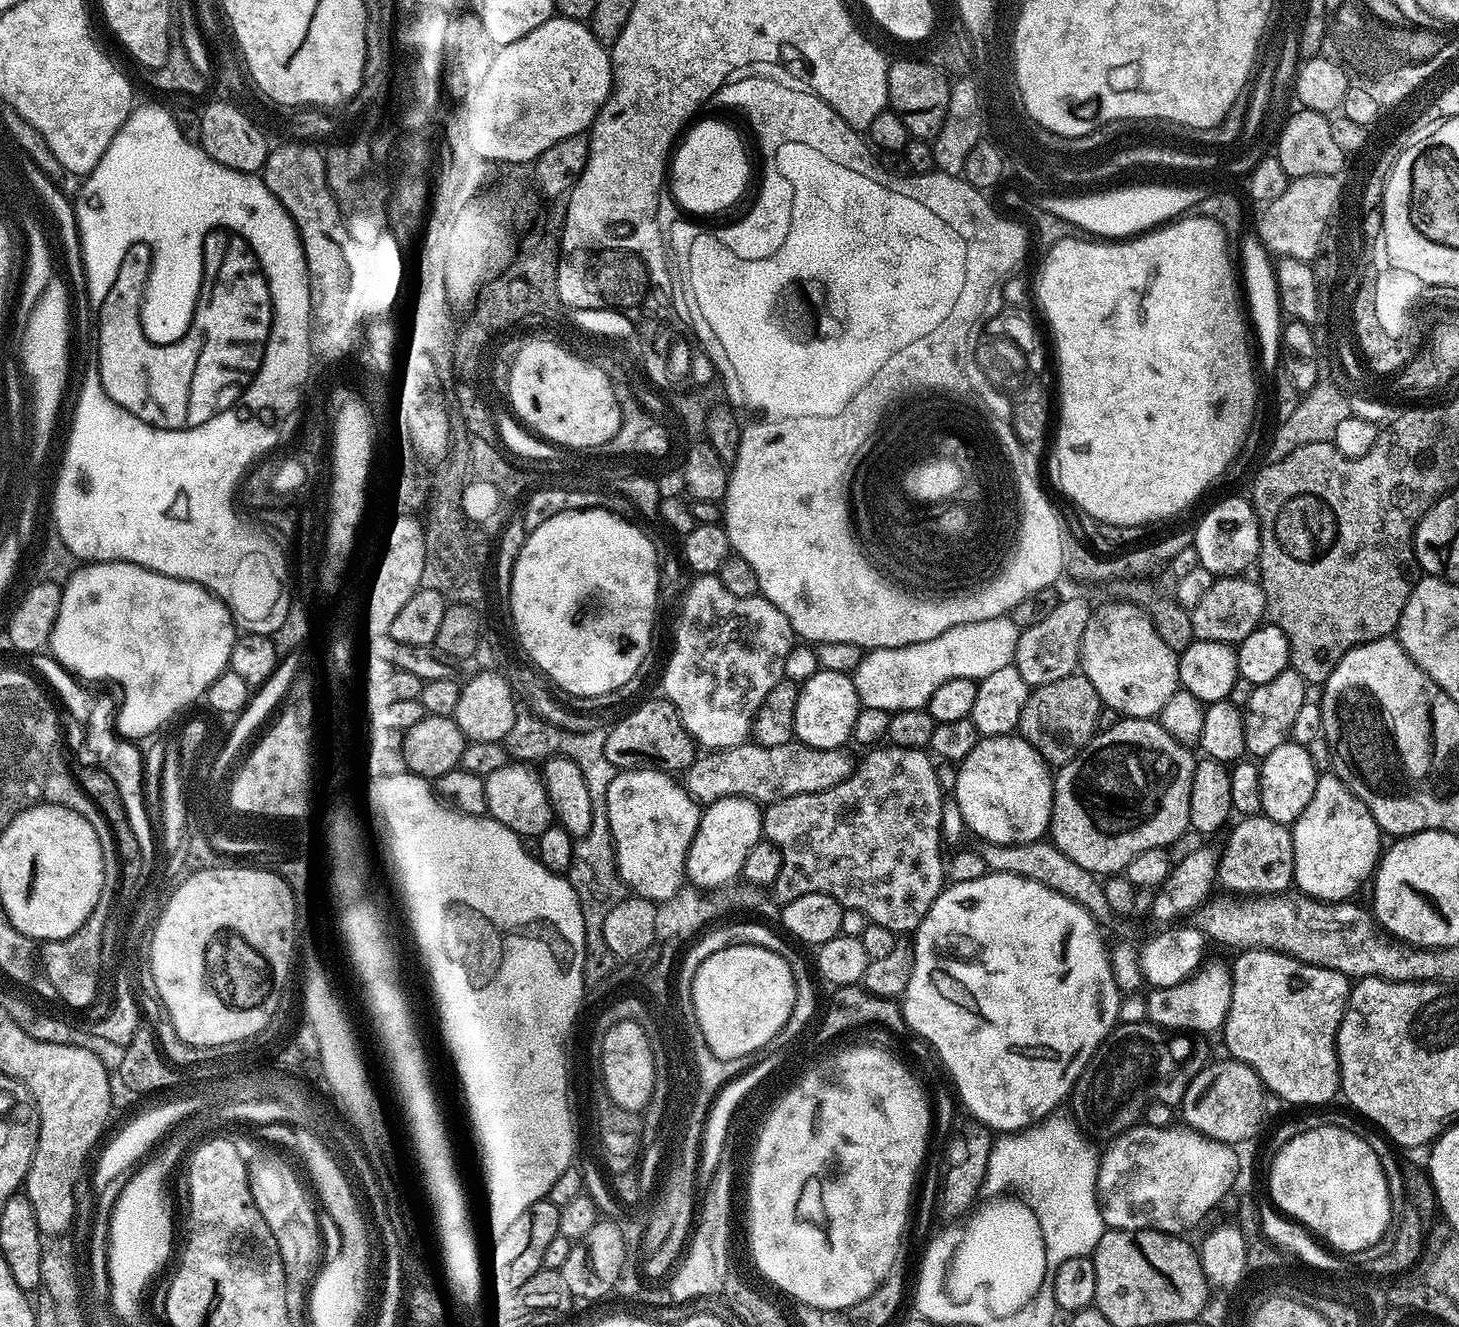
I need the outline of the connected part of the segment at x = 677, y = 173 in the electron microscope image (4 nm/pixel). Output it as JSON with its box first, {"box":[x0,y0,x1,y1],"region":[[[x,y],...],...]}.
{"box":[670,120,750,214],"region":[[[720,120],[695,121],[670,160],[670,188],[677,205],[692,214],[716,214],[732,207],[750,182],[750,160],[739,132]]]}

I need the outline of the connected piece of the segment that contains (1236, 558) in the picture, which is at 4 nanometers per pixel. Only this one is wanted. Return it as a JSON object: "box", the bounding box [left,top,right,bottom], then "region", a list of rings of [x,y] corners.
{"box":[1194,496,1260,577],"region":[[[1240,496],[1218,501],[1194,528],[1194,547],[1200,559],[1199,567],[1210,570],[1213,577],[1235,576],[1243,573],[1243,568],[1251,564],[1253,567],[1260,555],[1260,523],[1251,503]]]}

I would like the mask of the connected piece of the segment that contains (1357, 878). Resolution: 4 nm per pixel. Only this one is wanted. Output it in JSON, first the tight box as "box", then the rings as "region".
{"box":[1290,774,1382,901],"region":[[[1335,774],[1317,775],[1314,798],[1310,798],[1290,831],[1292,879],[1304,896],[1314,900],[1351,901],[1360,883],[1375,871],[1382,855],[1382,833],[1376,819]]]}

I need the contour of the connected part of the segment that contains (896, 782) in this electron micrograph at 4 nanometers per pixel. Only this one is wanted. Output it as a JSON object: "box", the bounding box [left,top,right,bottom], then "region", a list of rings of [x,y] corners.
{"box":[763,746,946,934],"region":[[[872,746],[867,749],[864,761],[857,763],[854,770],[838,786],[830,786],[830,790],[822,790],[814,794],[798,794],[794,798],[780,800],[776,804],[769,804],[763,809],[764,835],[774,846],[780,848],[784,855],[784,865],[778,874],[774,885],[776,896],[780,902],[787,902],[798,898],[802,894],[830,894],[845,909],[861,912],[871,923],[886,926],[891,932],[897,934],[915,933],[917,926],[922,922],[926,910],[938,898],[938,894],[946,887],[946,856],[940,853],[940,827],[944,824],[944,799],[946,793],[940,788],[937,765],[933,757],[922,748],[898,748],[895,746]]]}

